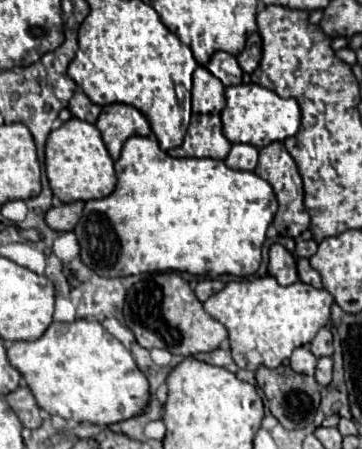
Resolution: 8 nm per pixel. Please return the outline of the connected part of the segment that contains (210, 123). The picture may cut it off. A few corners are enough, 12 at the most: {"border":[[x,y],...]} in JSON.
{"border":[[193,115],[171,157],[225,159],[219,115]]}

